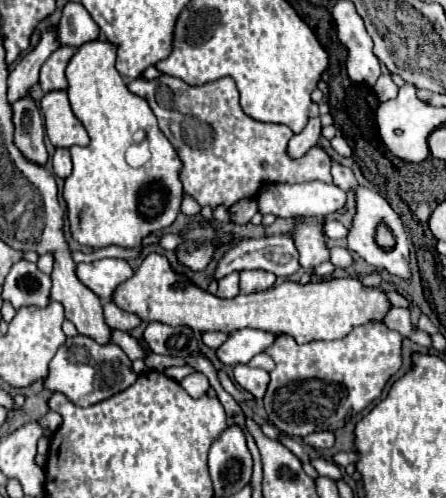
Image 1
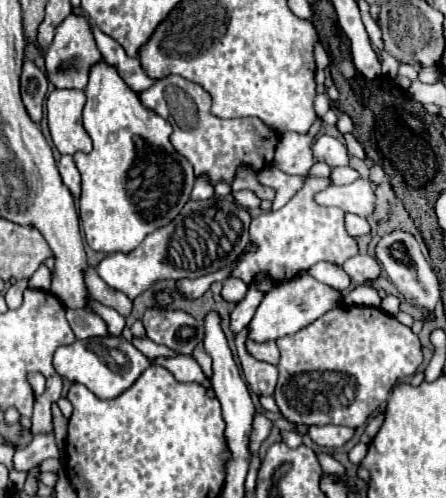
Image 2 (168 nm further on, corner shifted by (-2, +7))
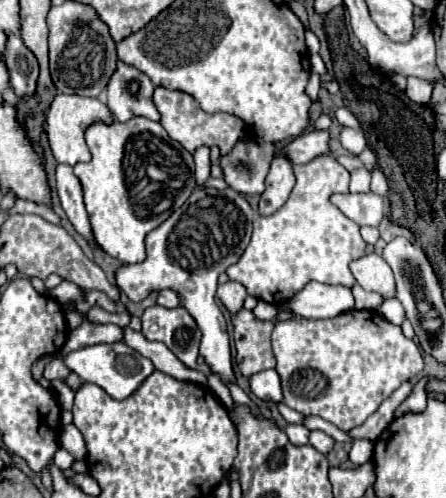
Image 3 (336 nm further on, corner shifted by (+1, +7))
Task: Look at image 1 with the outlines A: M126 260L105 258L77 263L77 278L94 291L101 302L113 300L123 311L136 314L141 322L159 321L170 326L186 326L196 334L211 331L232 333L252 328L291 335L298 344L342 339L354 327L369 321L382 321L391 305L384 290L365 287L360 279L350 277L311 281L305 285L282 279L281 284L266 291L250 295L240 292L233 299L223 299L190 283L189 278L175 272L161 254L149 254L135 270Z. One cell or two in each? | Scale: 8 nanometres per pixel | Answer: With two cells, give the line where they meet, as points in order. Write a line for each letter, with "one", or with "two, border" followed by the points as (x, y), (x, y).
A: two, border (134, 270), (115, 289), (112, 296), (113, 299)

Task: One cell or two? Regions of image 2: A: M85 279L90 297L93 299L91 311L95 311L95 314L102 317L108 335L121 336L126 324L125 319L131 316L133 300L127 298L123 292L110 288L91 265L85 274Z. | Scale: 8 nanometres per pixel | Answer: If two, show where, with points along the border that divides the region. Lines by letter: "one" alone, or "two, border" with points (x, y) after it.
A: two, border (93, 300), (112, 307), (124, 319)

